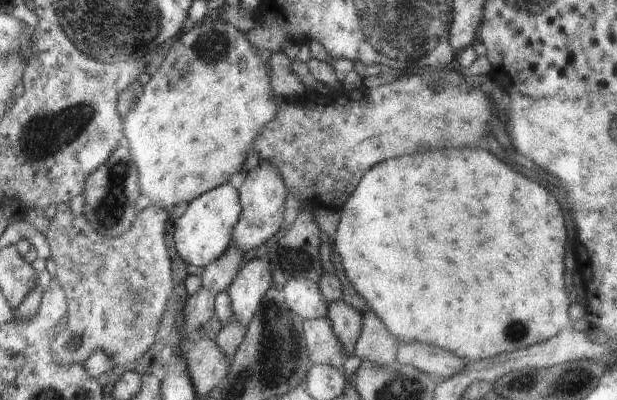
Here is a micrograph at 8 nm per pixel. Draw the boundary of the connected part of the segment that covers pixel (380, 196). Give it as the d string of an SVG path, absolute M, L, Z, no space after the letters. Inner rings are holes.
M453 148L427 150L427 152L417 152L411 156L381 162L363 174L355 191L338 211L341 214L341 221L335 232L335 254L340 258L343 271L355 293L365 300L368 308L379 316L379 320L383 321L387 330L398 342L404 344L423 342L444 348L467 361L476 361L505 356L513 350L548 341L572 324L567 316L569 302L567 302L567 292L563 286L565 226L563 226L563 216L561 216L561 208L557 200L531 180L527 180L527 186L525 186L525 178L521 174L517 174L515 170L509 170L507 164L503 164L501 160L495 160L493 154L481 148L463 148L463 152L461 148L459 150L453 150ZM511 256L513 256L513 282L511 282L511 274L509 278L501 282L493 280L495 270L503 270L503 272L507 270Z

